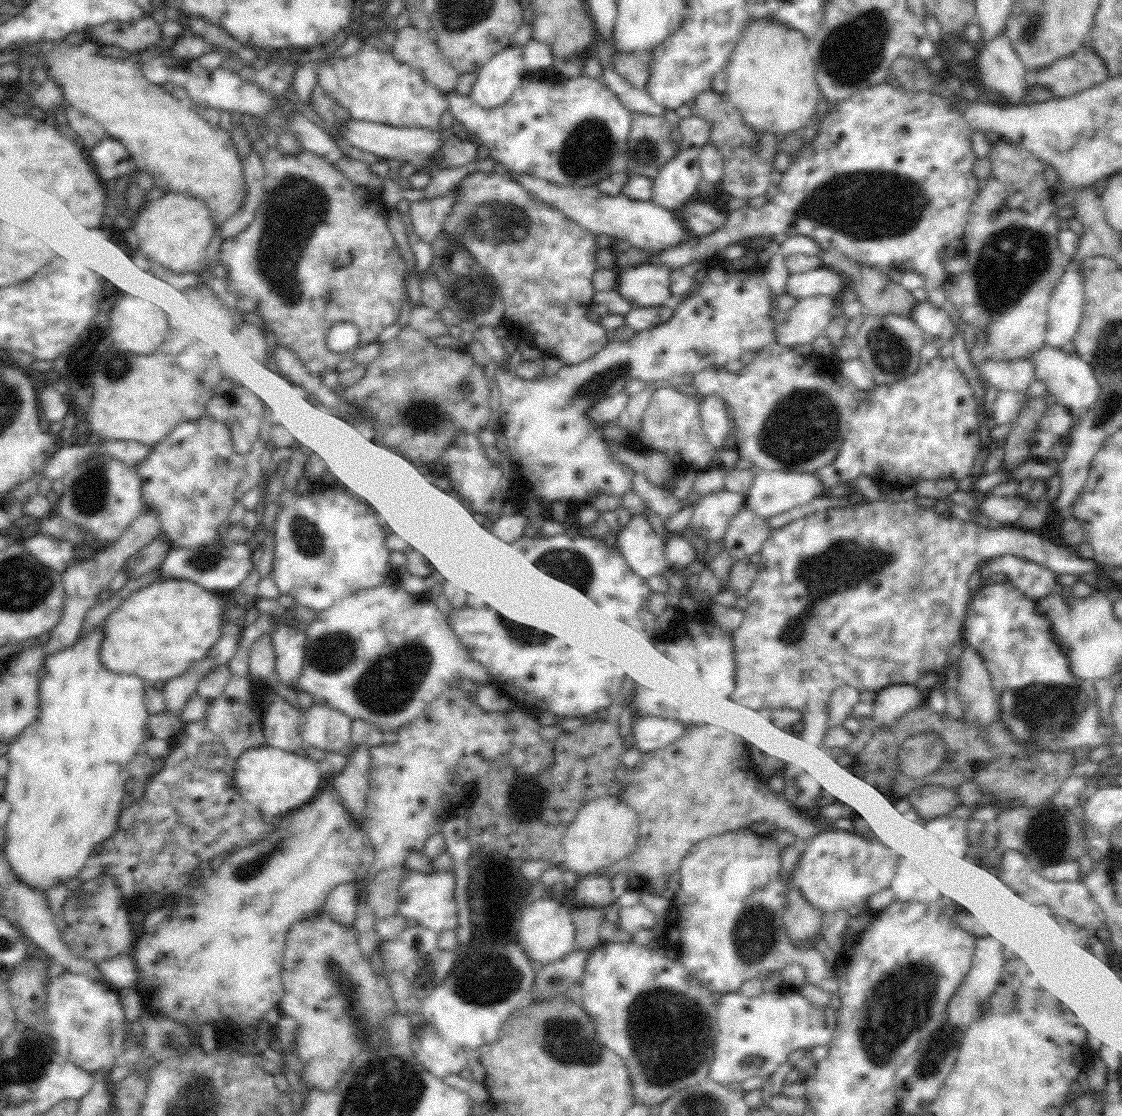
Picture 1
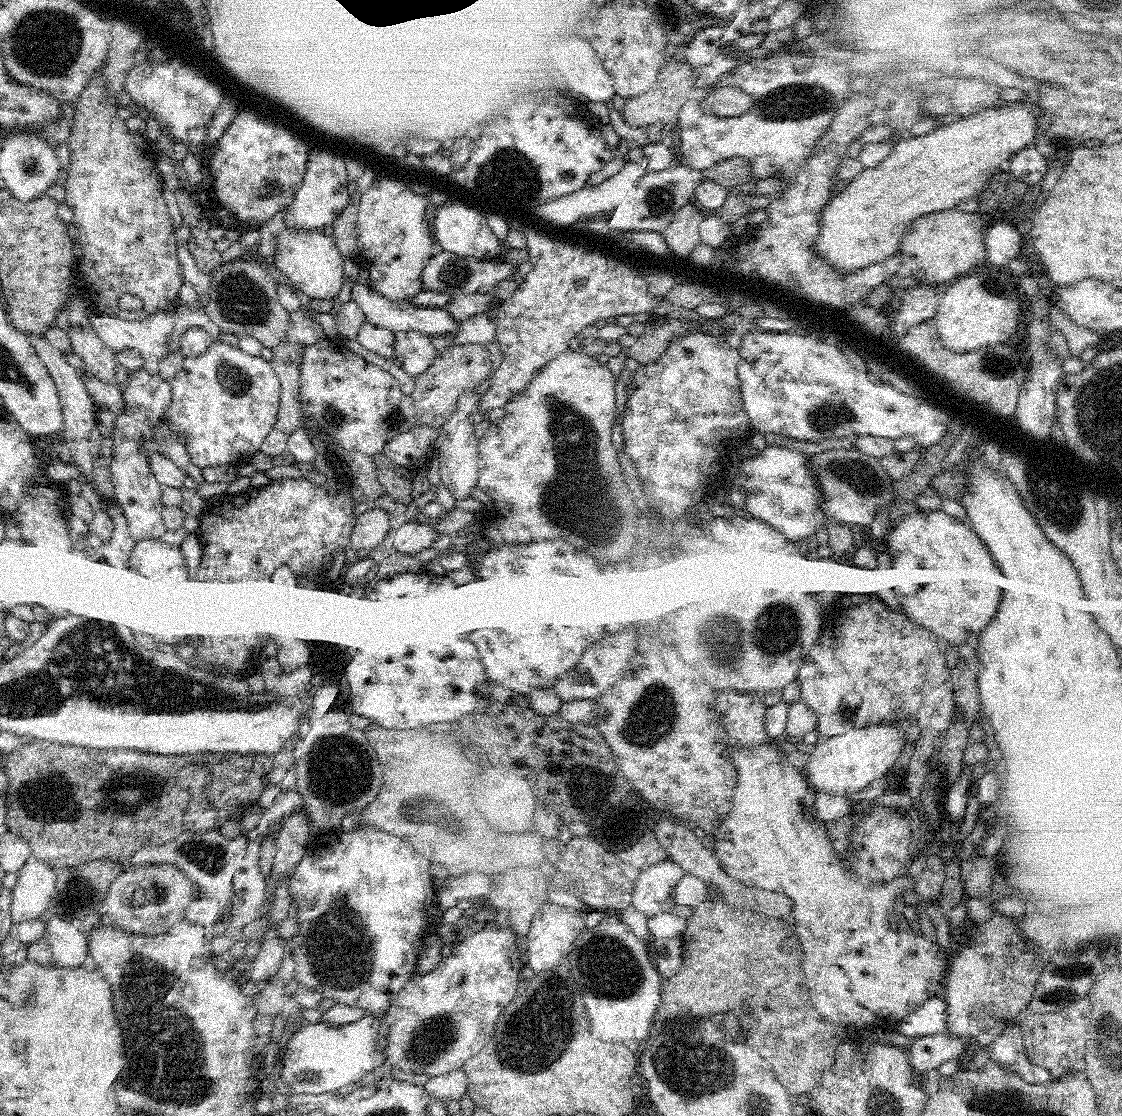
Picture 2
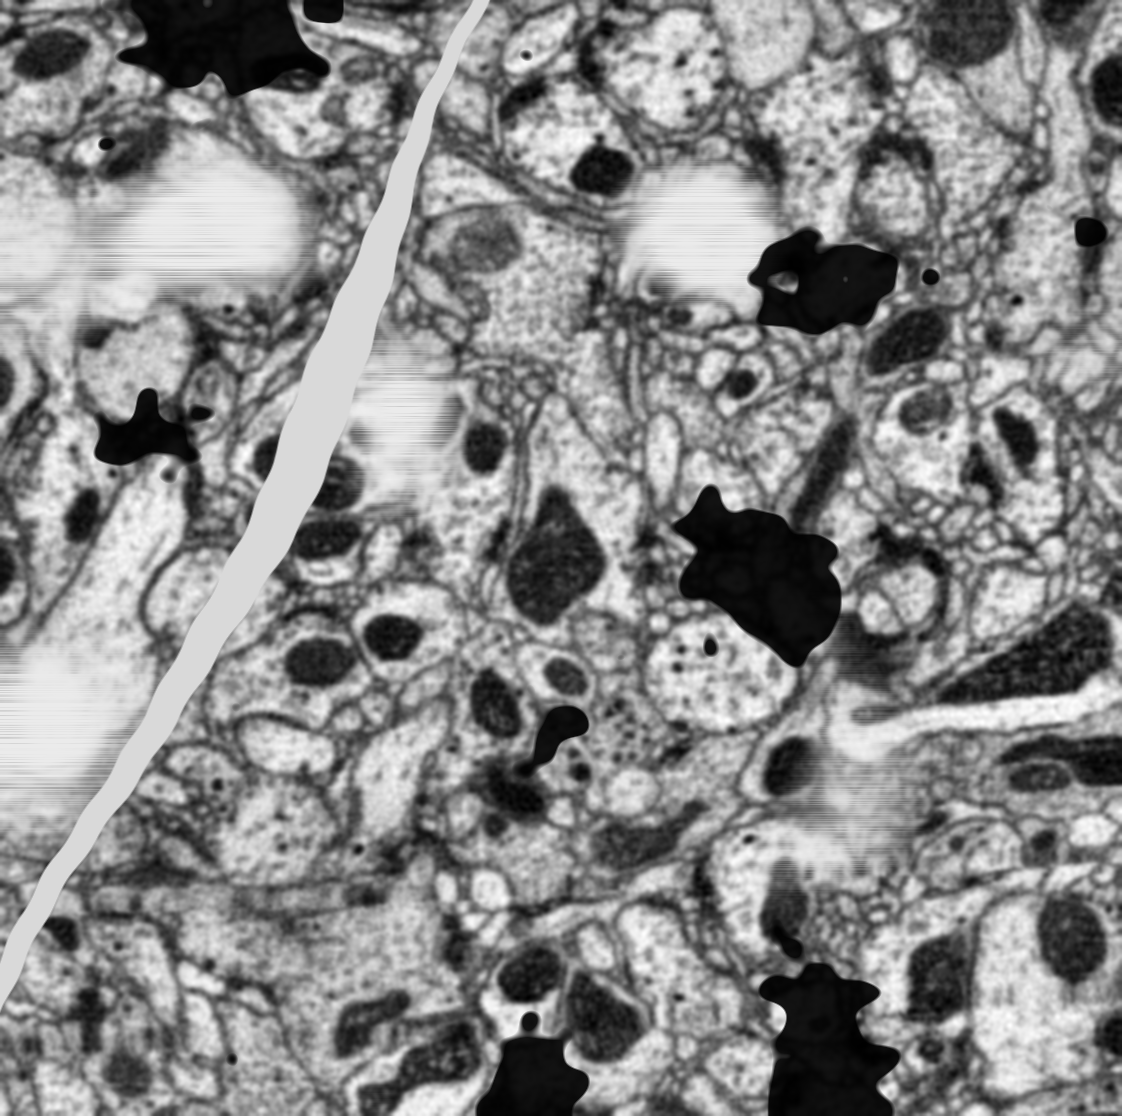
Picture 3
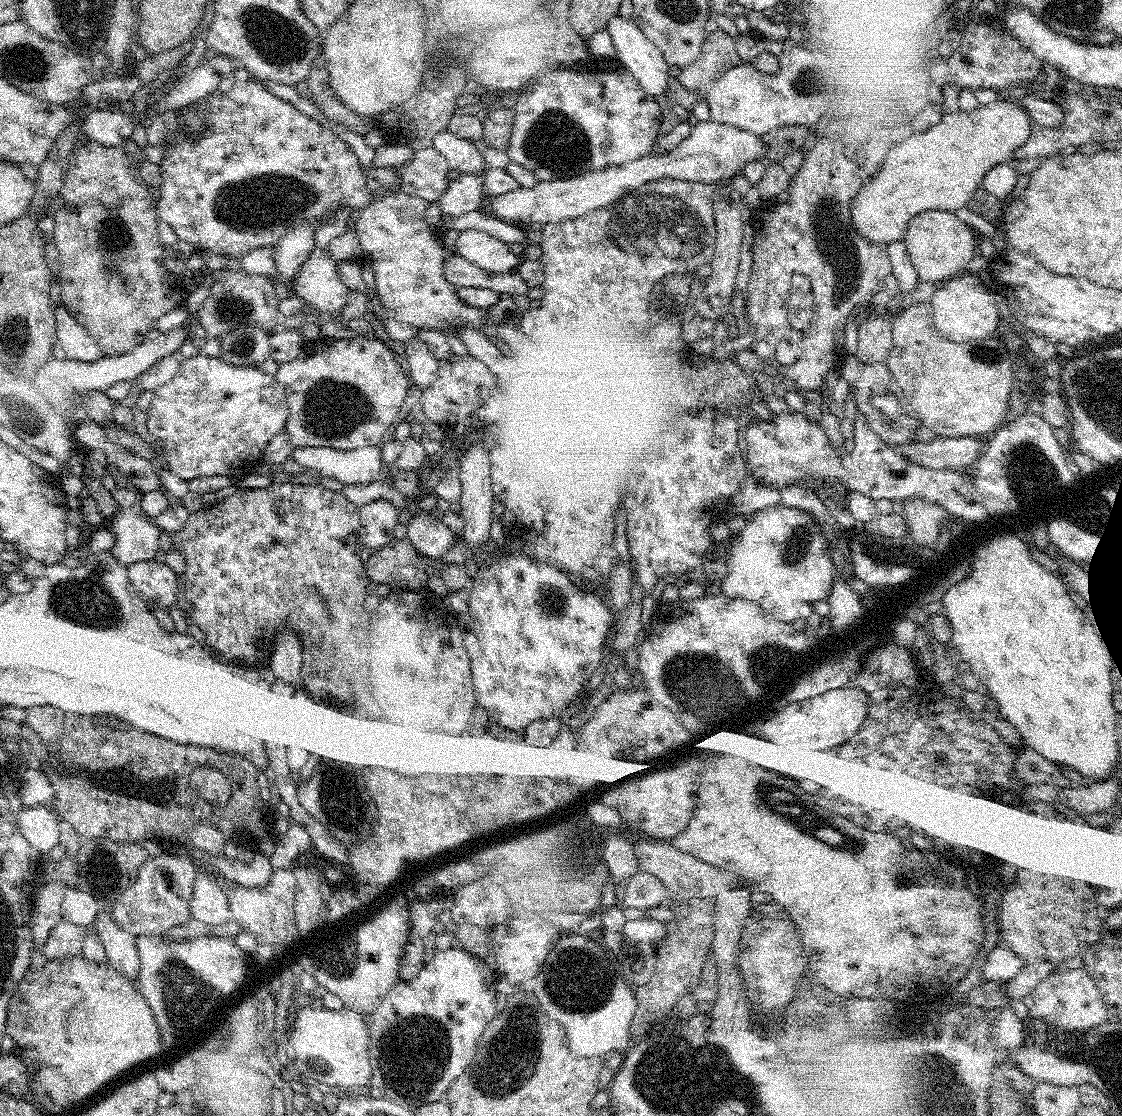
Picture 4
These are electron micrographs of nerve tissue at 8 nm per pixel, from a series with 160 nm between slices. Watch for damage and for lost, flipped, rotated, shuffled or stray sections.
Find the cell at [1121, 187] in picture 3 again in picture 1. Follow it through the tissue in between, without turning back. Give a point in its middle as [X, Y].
[1121, 197]

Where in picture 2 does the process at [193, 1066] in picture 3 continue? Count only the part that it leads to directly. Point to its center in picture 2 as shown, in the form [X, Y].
[1062, 1112]

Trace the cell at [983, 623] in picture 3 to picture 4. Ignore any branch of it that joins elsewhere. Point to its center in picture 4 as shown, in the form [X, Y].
[153, 582]

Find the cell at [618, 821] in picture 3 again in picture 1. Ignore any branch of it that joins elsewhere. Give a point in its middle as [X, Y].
[700, 787]

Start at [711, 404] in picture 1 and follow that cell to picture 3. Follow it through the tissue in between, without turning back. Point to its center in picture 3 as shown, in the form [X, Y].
[713, 365]

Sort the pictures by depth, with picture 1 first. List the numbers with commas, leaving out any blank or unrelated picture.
1, 4, 2, 3

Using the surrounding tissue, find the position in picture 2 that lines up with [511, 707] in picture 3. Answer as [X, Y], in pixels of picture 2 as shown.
[634, 713]

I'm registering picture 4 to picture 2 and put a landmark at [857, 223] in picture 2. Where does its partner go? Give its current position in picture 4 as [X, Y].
[863, 212]

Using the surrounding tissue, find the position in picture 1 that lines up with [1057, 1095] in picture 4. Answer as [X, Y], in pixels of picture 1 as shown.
[95, 1100]

